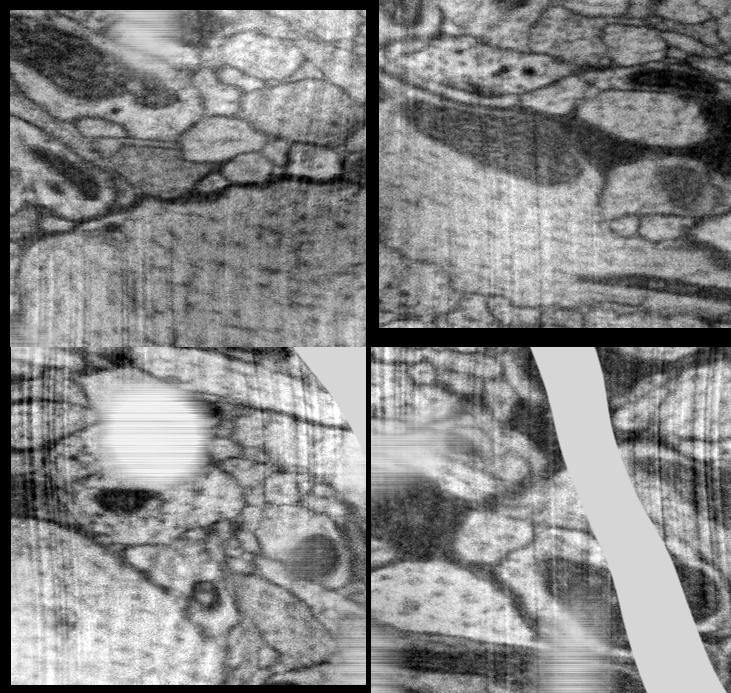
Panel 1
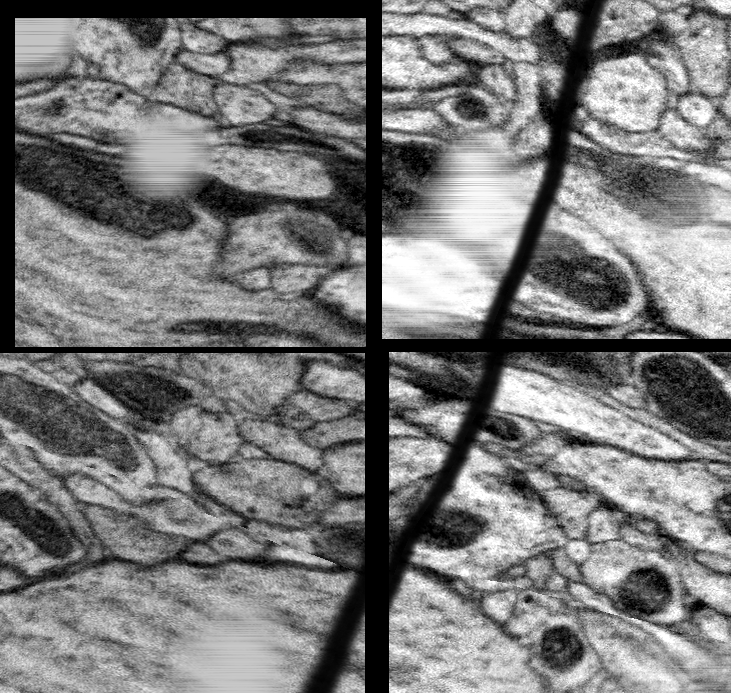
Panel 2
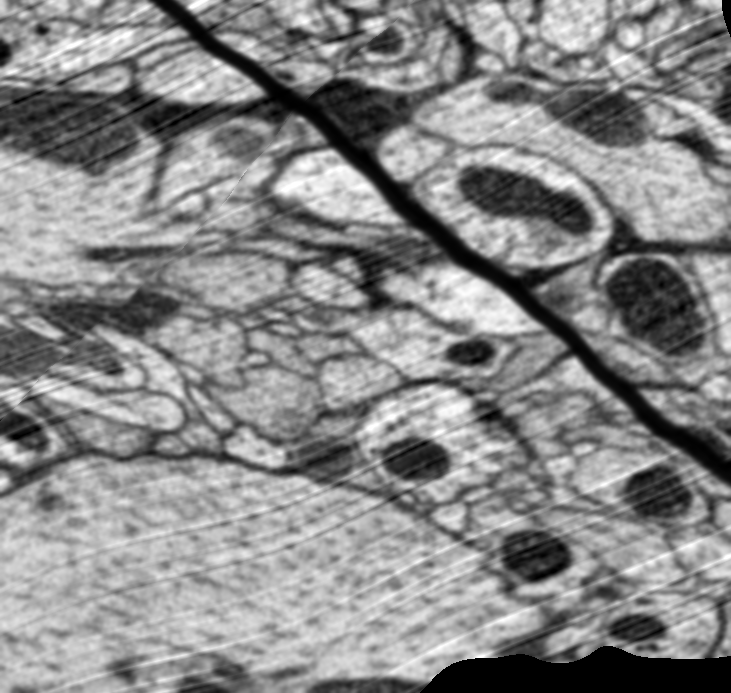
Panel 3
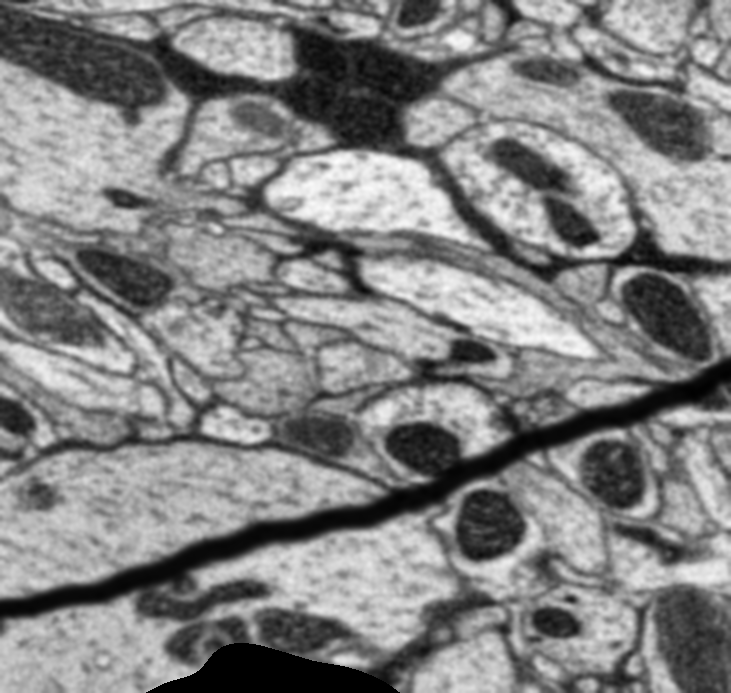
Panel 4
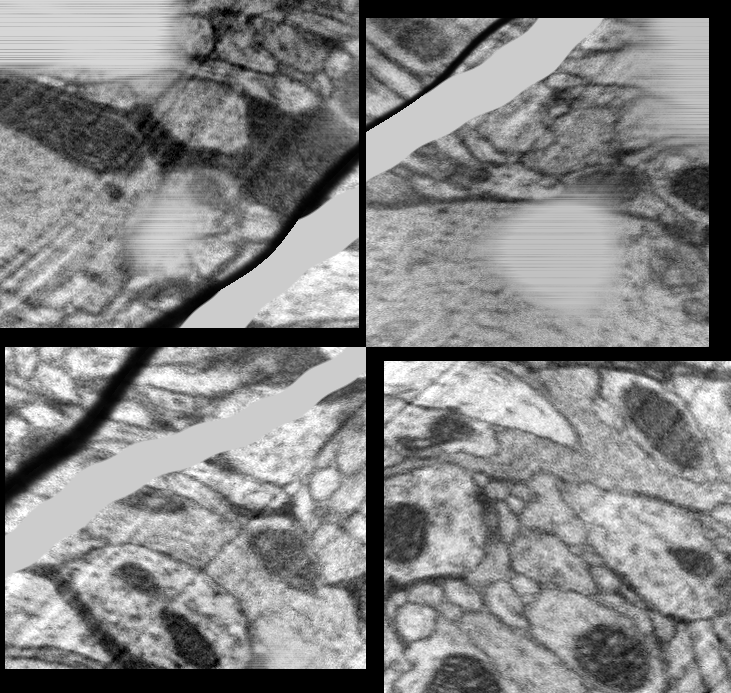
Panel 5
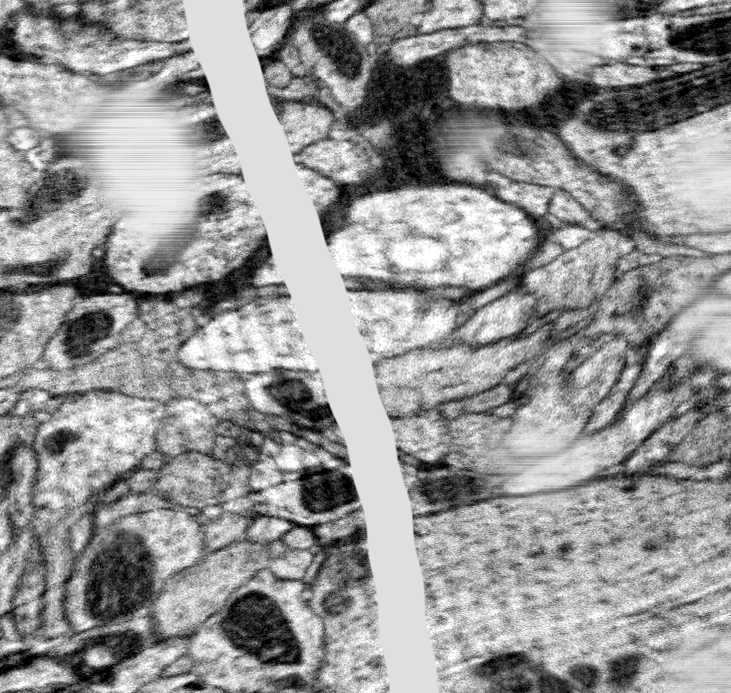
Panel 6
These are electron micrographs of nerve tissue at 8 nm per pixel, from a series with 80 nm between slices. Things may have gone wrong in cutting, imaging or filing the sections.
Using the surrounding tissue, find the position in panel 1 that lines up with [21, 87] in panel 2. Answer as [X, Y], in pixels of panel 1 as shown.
[395, 41]

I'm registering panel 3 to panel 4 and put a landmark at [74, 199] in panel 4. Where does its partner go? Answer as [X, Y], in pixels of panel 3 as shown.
[34, 261]

